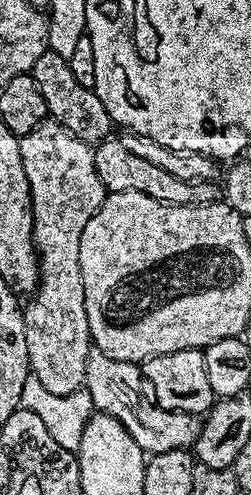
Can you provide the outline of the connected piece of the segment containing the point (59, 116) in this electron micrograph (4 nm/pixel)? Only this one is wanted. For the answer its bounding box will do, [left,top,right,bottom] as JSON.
[31,50,115,145]

